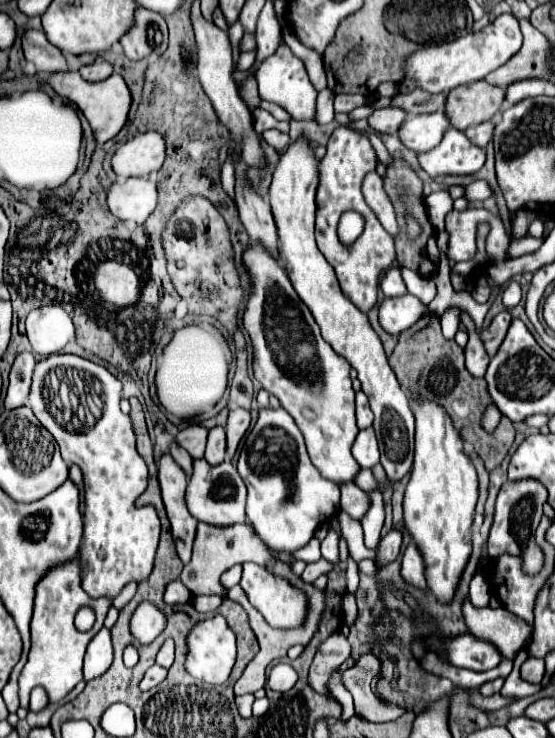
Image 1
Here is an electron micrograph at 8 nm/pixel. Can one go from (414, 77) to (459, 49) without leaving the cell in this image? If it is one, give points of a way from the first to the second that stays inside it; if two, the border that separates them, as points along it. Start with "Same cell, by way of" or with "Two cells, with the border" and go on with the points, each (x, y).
Same cell, by way of (444, 59)

